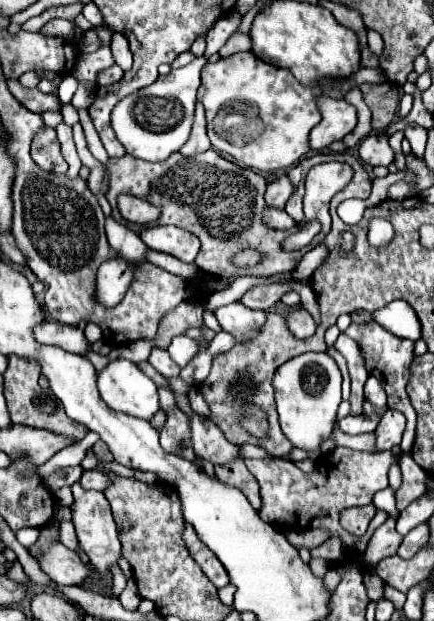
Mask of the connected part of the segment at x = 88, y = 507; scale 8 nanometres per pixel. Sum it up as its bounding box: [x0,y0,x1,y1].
[71,483,121,577]

